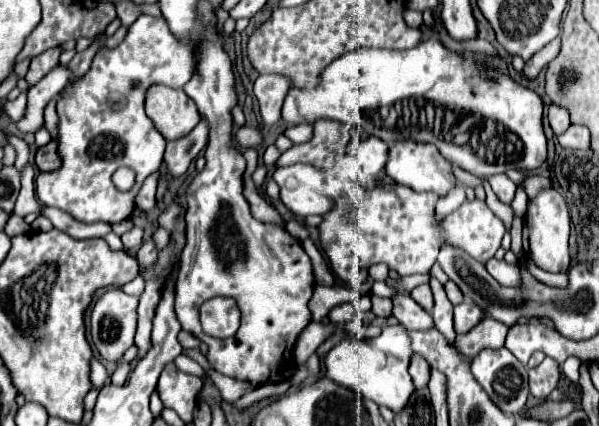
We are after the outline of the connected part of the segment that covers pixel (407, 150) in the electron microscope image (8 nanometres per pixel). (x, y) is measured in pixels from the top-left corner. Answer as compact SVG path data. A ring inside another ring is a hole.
M394 143L390 145L390 161L386 163L386 175L392 177L396 183L406 185L414 191L430 191L438 197L448 195L460 181L452 173L452 165L438 153L436 147L430 147L428 143Z

